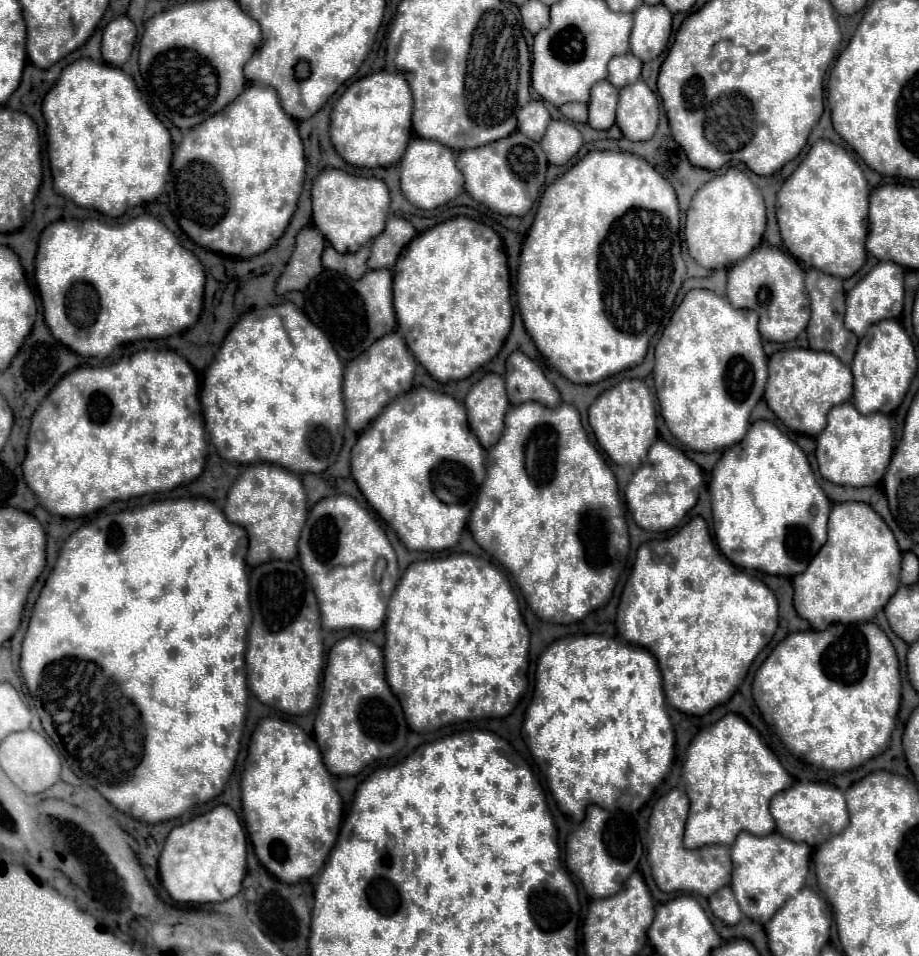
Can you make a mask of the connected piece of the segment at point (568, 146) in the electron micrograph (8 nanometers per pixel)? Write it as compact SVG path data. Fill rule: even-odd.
M553 120L539 142L547 154L549 164L567 164L581 148L581 132L567 120Z

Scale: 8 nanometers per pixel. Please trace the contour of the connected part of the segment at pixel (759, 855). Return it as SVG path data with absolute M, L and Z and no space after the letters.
M741 832L731 846L731 890L741 906L741 912L757 924L767 924L769 918L773 918L773 914L785 904L785 900L805 886L809 854L811 848L807 844L783 840L779 834L753 836L749 832Z

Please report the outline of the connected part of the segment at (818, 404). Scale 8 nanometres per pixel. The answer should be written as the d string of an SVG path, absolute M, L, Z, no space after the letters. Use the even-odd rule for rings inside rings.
M809 348L781 350L768 359L768 380L765 388L767 406L793 432L817 436L825 430L827 412L851 400L853 374L851 368L831 352L815 352Z

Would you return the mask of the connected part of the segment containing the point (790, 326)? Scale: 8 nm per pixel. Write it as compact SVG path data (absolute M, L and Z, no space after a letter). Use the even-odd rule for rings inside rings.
M759 246L745 260L729 268L727 298L735 308L751 308L759 314L759 332L771 342L791 342L805 328L811 318L809 296L805 290L801 268L787 252L775 246Z

